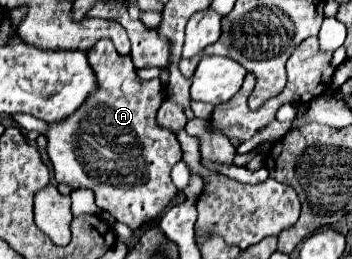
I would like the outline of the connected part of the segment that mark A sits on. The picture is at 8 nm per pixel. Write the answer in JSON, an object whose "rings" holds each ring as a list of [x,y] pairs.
{"rings":[[[100,39],[88,51],[88,61],[96,71],[100,87],[96,95],[92,95],[92,99],[88,99],[88,103],[84,103],[84,107],[80,107],[76,115],[72,115],[72,119],[50,125],[46,133],[46,149],[58,183],[66,183],[72,189],[92,189],[96,193],[98,207],[102,211],[108,211],[116,221],[126,223],[134,231],[158,217],[179,193],[172,183],[170,171],[178,161],[182,161],[182,149],[176,135],[170,129],[158,127],[156,123],[156,111],[164,101],[160,79],[142,81],[136,73],[132,57],[116,53],[110,39]]]}

